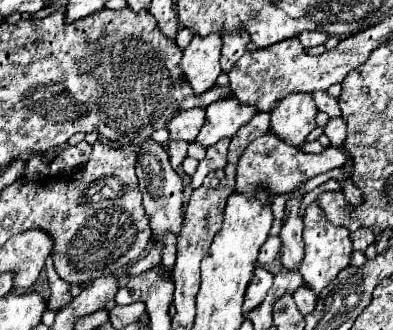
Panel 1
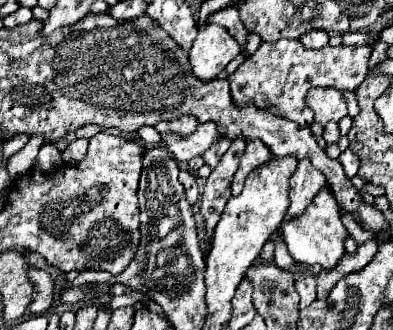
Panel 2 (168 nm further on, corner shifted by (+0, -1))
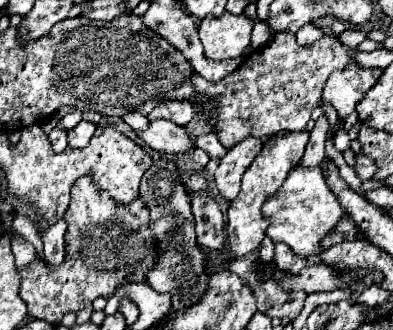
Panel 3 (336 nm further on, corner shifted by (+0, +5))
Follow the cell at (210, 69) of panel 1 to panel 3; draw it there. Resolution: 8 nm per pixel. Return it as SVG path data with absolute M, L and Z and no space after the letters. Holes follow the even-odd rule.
M224 12L222 16L202 18L198 32L206 58L226 60L240 56L250 46L252 28L254 24L244 14L234 16Z

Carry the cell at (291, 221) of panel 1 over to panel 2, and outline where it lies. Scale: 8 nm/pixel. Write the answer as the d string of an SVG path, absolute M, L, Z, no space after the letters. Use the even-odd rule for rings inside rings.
M300 160L296 172L290 178L290 208L286 212L286 220L296 220L304 214L312 198L326 186L324 174L314 170L310 160Z

